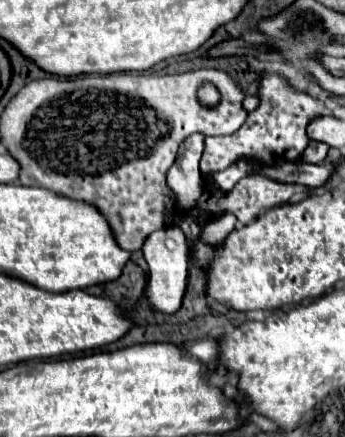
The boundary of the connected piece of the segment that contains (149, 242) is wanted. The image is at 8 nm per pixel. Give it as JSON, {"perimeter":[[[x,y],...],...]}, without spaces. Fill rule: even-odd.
{"perimeter":[[[177,226],[165,228],[159,232],[153,232],[145,240],[141,250],[143,250],[143,256],[148,265],[148,273],[150,271],[150,279],[148,278],[145,290],[146,301],[155,310],[173,314],[175,310],[179,310],[181,300],[183,300],[183,292],[187,286],[187,256],[189,256],[187,238]]]}

